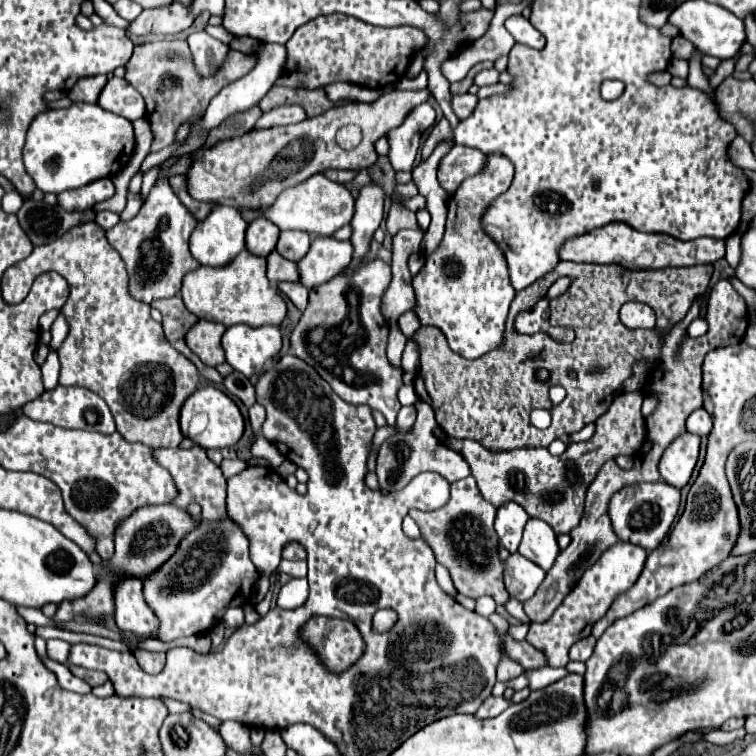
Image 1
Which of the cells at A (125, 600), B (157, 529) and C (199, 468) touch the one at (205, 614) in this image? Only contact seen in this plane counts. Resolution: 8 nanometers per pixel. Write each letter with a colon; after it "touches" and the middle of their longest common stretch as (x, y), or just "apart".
A: touches (148, 607)
B: touches (171, 553)
C: touches (213, 519)

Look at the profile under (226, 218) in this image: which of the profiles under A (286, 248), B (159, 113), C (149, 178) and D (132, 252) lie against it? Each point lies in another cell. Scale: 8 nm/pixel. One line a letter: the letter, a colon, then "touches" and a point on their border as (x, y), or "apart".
A: apart
B: apart
C: apart
D: touches (189, 246)

